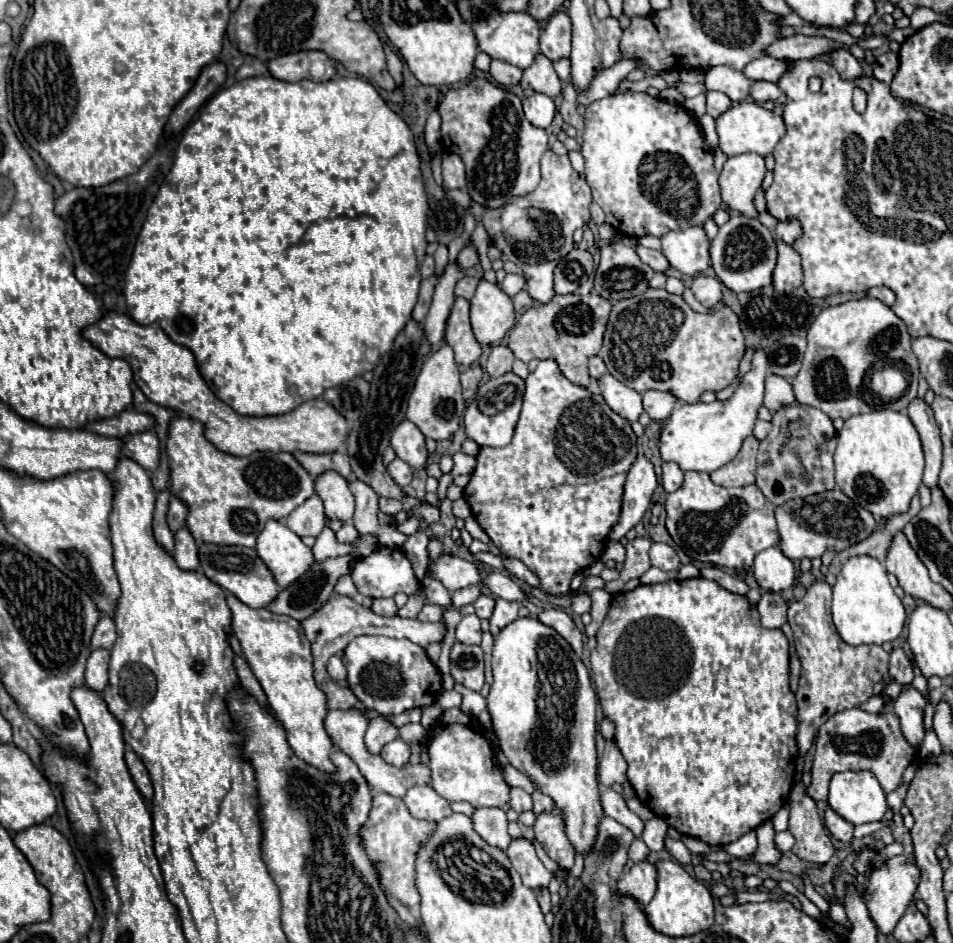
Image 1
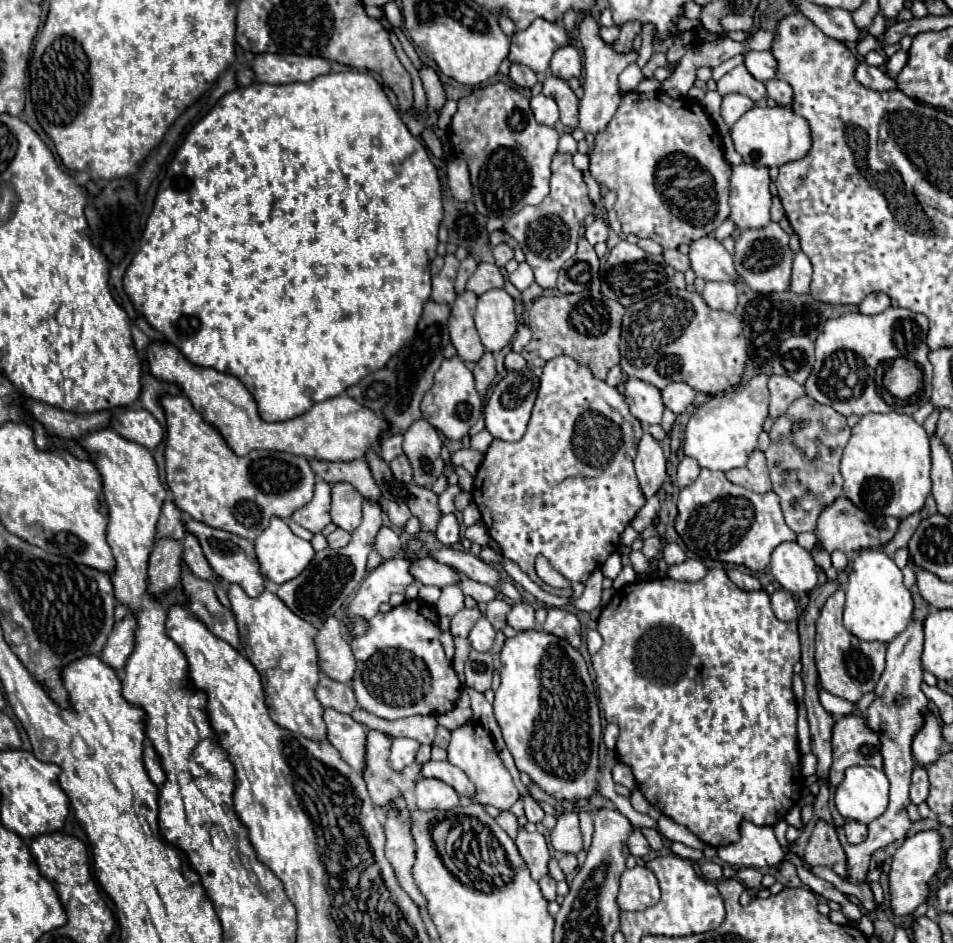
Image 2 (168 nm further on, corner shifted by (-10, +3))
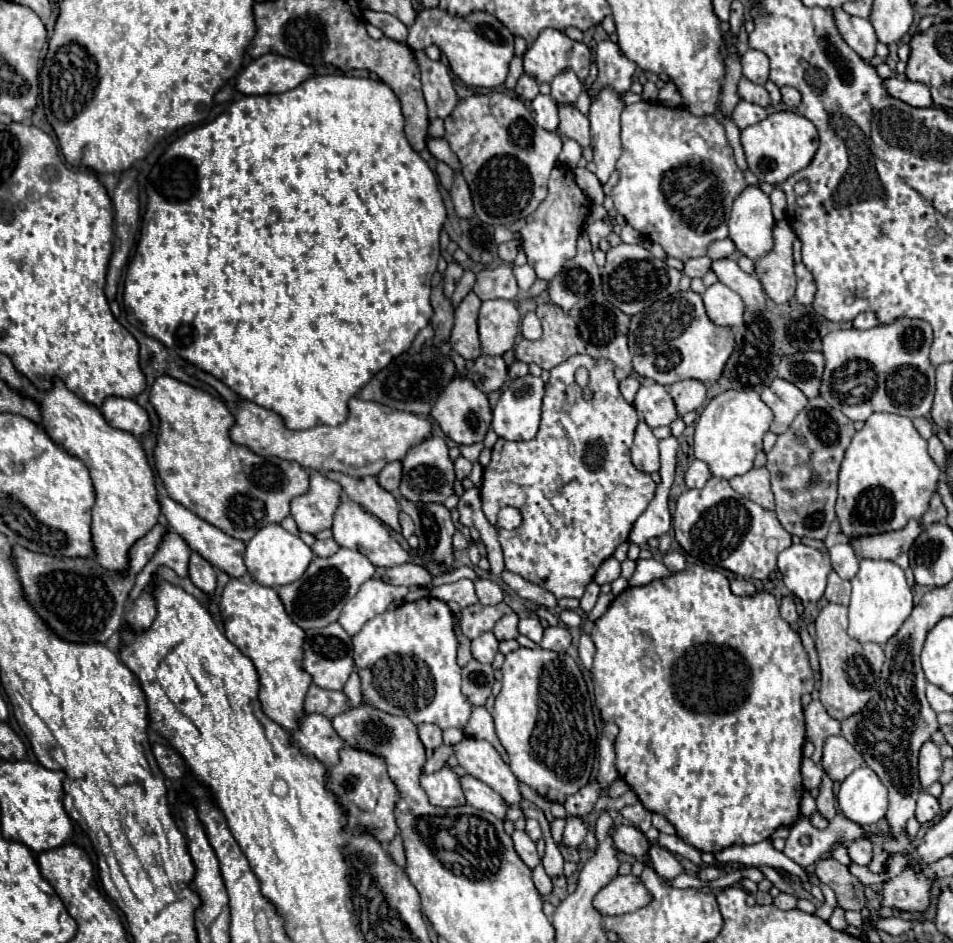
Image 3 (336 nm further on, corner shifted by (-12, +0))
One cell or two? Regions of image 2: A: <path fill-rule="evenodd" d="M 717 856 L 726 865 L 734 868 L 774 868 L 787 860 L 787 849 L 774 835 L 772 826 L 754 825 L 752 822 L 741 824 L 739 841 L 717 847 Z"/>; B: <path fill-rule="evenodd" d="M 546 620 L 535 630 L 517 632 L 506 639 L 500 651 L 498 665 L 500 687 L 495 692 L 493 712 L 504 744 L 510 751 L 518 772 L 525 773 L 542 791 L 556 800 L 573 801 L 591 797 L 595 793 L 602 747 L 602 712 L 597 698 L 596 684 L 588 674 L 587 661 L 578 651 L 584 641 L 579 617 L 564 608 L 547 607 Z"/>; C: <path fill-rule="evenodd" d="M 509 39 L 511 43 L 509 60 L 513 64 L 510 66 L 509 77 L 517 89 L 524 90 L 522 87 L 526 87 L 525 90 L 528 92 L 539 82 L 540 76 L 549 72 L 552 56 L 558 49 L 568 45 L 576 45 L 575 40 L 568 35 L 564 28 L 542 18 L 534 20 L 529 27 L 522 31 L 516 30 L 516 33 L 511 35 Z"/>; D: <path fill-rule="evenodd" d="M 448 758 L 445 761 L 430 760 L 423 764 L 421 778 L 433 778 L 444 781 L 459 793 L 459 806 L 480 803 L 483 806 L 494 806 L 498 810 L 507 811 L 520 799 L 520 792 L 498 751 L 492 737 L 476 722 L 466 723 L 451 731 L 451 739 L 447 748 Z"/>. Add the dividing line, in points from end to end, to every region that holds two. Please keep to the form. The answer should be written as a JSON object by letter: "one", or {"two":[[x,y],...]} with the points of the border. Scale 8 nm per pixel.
{"A":"one","B":{"two":[[538,628],[563,638],[577,650]]},"C":{"two":[[513,64],[515,62],[525,64],[540,75]]},"D":{"two":[[446,760],[457,766],[474,785],[475,792],[473,795],[460,796]]}}

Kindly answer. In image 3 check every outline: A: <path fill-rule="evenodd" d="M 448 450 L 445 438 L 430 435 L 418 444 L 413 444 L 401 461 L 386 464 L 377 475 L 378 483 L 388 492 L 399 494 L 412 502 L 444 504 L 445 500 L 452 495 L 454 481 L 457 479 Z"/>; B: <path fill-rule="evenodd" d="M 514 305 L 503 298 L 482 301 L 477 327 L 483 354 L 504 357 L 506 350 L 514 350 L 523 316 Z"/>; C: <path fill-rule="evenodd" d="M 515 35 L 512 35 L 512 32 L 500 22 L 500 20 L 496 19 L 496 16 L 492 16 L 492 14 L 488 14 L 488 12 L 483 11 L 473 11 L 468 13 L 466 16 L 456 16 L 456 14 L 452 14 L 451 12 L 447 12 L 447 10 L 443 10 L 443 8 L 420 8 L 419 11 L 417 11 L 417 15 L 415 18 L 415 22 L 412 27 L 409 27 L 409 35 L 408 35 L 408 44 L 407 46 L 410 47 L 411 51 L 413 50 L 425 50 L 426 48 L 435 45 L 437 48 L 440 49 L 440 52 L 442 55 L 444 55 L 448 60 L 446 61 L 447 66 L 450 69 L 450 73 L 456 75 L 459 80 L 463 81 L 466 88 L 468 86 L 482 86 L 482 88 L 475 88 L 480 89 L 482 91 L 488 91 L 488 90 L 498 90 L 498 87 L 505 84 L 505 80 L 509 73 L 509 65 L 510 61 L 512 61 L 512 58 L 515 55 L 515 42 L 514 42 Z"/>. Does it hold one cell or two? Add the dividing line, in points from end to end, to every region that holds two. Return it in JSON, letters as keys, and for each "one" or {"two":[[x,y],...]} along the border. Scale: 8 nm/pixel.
{"A":{"two":[[401,461],[401,480],[396,490],[397,493]]},"B":"one","C":"one"}

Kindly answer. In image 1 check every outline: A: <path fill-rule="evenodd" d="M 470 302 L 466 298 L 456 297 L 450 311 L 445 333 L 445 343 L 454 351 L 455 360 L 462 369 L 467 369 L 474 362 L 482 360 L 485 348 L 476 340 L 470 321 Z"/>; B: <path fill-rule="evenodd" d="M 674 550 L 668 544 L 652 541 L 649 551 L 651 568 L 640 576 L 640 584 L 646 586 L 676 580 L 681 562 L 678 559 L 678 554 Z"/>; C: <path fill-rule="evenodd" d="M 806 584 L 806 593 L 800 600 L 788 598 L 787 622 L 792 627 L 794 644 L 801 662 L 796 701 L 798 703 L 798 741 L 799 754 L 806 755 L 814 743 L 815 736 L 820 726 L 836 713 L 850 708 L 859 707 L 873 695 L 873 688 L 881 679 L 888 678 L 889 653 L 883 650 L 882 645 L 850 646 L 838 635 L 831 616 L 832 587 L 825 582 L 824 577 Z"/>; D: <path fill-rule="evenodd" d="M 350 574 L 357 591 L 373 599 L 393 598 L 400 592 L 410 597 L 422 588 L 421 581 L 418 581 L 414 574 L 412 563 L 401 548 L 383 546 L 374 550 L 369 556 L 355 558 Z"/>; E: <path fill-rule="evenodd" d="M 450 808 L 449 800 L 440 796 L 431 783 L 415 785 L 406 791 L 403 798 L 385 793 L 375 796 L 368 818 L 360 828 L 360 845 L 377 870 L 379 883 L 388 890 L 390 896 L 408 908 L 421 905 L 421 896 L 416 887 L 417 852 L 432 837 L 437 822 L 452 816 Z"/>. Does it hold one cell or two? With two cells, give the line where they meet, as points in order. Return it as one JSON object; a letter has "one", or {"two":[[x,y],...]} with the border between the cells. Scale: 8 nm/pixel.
{"A":"one","B":{"two":[[651,566],[654,565],[664,570],[678,569]]},"C":"one","D":"one","E":{"two":[[403,798],[402,801],[405,807],[414,817],[436,822]]}}

